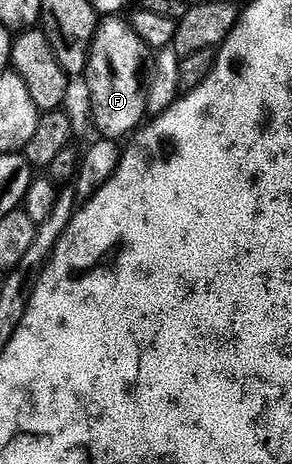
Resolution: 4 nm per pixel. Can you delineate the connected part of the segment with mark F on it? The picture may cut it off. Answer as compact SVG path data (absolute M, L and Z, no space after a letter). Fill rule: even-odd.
M105 17L98 22L83 82L89 86L89 99L93 102L93 123L104 138L117 141L120 135L132 136L142 126L147 115L145 66L149 58L149 47L126 20L124 23L121 17Z

